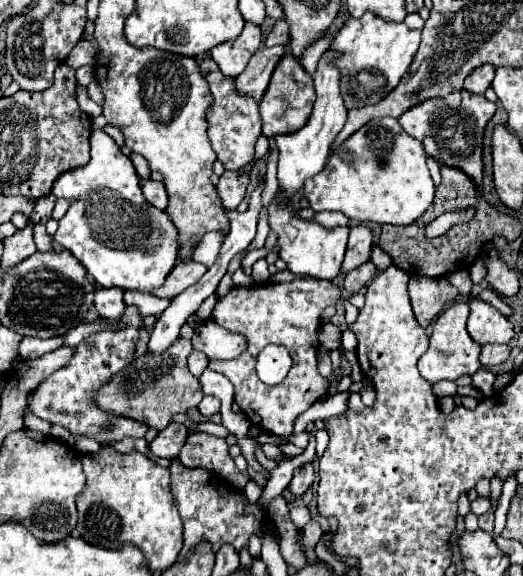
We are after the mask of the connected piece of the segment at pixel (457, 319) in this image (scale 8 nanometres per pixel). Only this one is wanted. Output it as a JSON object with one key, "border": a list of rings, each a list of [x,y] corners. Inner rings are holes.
{"border":[[[464,300],[454,302],[448,306],[438,320],[432,326],[432,336],[430,336],[430,346],[418,360],[418,370],[422,378],[426,378],[430,384],[438,380],[456,380],[458,376],[474,374],[480,368],[478,356],[480,356],[480,344],[474,342],[466,330],[466,318],[468,318],[468,304]]]}

